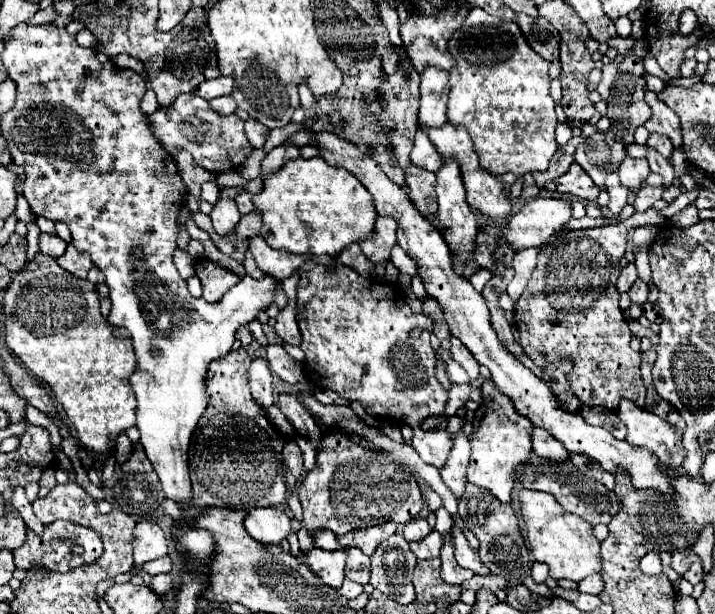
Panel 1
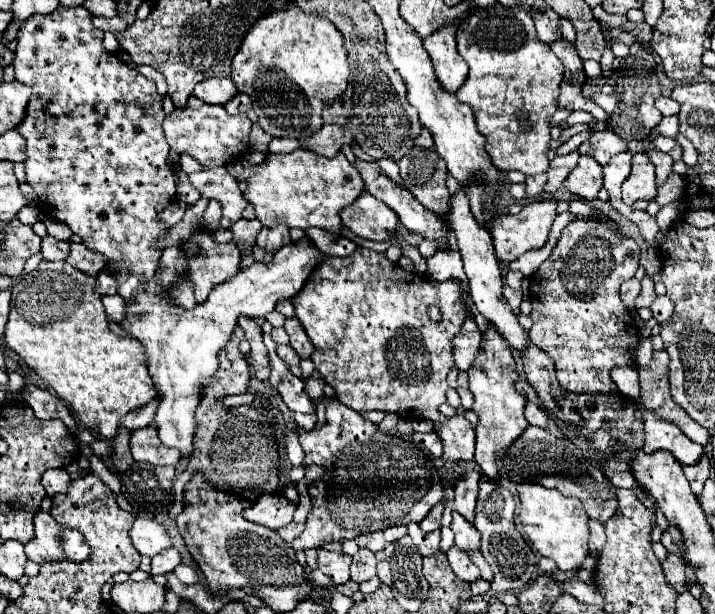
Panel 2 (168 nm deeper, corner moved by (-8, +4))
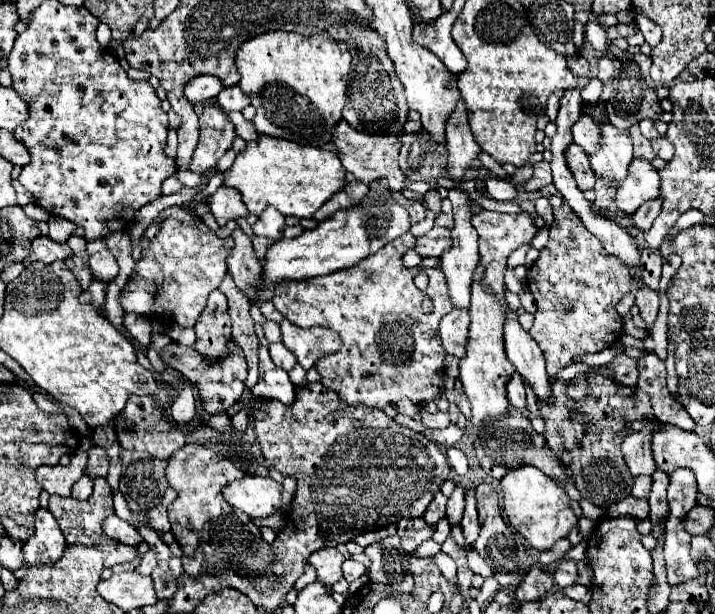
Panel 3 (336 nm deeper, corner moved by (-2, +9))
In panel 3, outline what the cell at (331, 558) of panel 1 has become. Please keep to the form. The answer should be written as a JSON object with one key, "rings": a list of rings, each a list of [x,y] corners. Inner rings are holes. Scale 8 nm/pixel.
{"rings":[[[322,548],[322,550],[316,550],[314,554],[310,554],[308,562],[316,568],[316,574],[318,574],[318,580],[326,586],[332,586],[334,582],[342,580],[342,562],[344,562],[344,556],[336,550],[336,548]]]}

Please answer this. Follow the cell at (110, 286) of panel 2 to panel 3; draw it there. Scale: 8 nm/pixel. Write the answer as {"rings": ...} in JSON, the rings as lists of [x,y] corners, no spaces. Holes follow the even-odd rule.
{"rings":[[[92,282],[90,288],[80,294],[80,302],[92,302],[92,306],[100,310],[100,304],[104,302],[104,296],[106,296],[106,288],[108,288],[108,282]]]}

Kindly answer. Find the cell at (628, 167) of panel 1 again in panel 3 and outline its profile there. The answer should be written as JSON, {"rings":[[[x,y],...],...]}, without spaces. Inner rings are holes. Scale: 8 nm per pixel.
{"rings":[[[634,158],[628,178],[616,190],[616,206],[622,212],[636,212],[646,200],[660,196],[658,170],[644,158]]]}

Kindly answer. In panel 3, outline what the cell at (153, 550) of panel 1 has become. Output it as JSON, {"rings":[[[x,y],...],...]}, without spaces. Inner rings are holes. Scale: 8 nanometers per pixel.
{"rings":[[[110,516],[104,520],[102,524],[102,530],[112,538],[112,540],[118,540],[122,544],[128,544],[128,546],[138,546],[144,538],[140,536],[138,528],[118,516]]]}

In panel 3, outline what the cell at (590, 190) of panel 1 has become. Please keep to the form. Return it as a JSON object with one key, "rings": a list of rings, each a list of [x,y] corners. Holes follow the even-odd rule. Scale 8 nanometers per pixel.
{"rings":[[[570,144],[570,148],[566,150],[566,162],[570,164],[570,170],[578,182],[578,188],[582,188],[582,192],[592,190],[596,178],[594,178],[594,172],[590,168],[588,154],[582,148],[578,148],[576,144]]]}

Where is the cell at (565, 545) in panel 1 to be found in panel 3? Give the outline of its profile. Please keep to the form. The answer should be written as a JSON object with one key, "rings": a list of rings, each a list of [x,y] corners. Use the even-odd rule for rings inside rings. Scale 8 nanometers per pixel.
{"rings":[[[524,466],[512,470],[500,480],[500,486],[504,492],[504,512],[510,526],[516,528],[538,552],[550,552],[556,540],[568,538],[568,534],[576,528],[578,518],[570,508],[566,490],[538,468]]]}

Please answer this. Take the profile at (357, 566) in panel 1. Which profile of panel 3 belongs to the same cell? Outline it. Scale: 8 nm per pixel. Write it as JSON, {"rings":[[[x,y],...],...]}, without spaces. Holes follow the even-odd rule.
{"rings":[[[348,558],[348,560],[344,560],[344,564],[342,564],[342,572],[344,572],[344,578],[346,578],[348,582],[354,582],[356,578],[360,578],[360,576],[366,572],[366,568],[364,568],[364,564]]]}

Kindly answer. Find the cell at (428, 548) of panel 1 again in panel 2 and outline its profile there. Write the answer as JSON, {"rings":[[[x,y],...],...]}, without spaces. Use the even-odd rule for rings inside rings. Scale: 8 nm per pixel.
{"rings":[[[408,523],[408,535],[412,537],[414,545],[418,547],[422,557],[434,555],[438,551],[438,543],[440,543],[440,531],[432,531],[432,533],[424,533],[418,523]]]}

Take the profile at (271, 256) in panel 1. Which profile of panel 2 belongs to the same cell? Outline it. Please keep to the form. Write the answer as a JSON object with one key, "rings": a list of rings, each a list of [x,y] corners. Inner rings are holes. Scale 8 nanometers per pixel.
{"rings":[[[276,225],[276,227],[262,227],[258,233],[258,245],[270,253],[276,253],[280,247],[290,243],[288,227],[286,225]]]}

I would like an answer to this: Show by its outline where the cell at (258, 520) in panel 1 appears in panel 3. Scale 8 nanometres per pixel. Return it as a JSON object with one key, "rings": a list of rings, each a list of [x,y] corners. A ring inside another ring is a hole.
{"rings":[[[244,476],[244,480],[232,482],[224,488],[224,498],[230,506],[242,510],[250,518],[268,518],[272,516],[282,502],[282,484],[278,484],[272,478],[262,478],[262,476]]]}

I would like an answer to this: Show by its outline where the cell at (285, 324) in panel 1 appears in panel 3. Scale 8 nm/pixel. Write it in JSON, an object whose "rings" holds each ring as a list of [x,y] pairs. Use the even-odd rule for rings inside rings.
{"rings":[[[288,320],[280,322],[282,344],[294,352],[296,360],[304,370],[310,370],[314,362],[322,356],[328,356],[340,348],[340,338],[328,328],[298,328]]]}

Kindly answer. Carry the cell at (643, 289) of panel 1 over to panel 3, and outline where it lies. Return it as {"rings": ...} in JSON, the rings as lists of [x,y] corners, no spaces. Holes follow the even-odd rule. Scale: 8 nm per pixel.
{"rings":[[[642,286],[636,290],[636,306],[640,308],[640,316],[644,318],[644,322],[648,324],[648,330],[652,330],[654,326],[654,320],[658,316],[658,292],[648,288],[648,286]]]}

